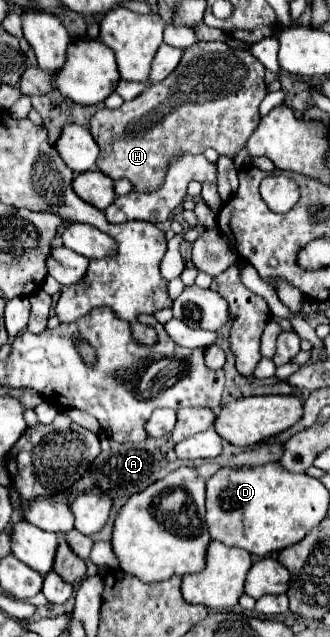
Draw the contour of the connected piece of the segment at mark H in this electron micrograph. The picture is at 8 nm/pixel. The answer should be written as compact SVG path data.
M197 42L183 52L181 64L163 82L147 86L143 94L125 102L117 110L101 108L93 114L89 130L101 150L97 158L97 168L113 180L127 178L135 188L147 190L161 184L169 158L177 154L201 154L207 148L213 148L221 156L235 158L235 154L245 146L247 138L261 120L259 104L265 96L265 68L255 56L245 50L231 48L225 42Z

